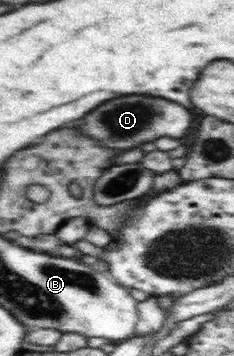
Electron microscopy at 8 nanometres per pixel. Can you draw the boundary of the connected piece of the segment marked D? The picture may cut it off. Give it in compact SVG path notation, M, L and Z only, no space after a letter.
M124 96L110 100L102 108L96 108L84 118L84 124L78 126L84 134L99 140L110 148L133 148L142 142L152 142L160 136L182 138L192 128L192 114L180 104L166 102L164 98L148 98L148 96Z

